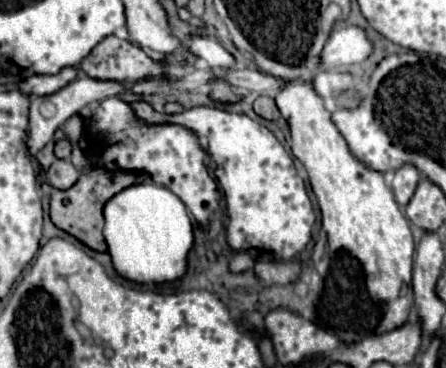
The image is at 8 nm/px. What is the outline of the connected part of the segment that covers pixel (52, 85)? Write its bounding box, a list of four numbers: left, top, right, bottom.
[19,68,77,96]

